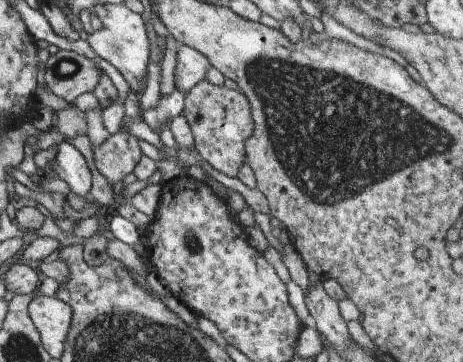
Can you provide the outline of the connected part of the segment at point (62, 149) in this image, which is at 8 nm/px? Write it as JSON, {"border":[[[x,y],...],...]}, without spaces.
{"border":[[[59,142],[50,161],[53,173],[69,185],[70,191],[84,196],[91,185],[91,172],[79,151],[67,142]]]}

